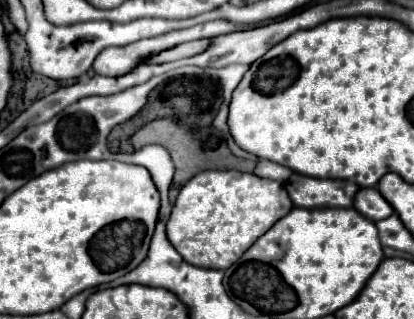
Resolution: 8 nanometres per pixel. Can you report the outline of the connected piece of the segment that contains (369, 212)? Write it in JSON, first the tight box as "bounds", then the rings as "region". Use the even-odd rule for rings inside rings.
{"bounds":[353,187,393,221],"region":[[[365,187],[359,189],[355,199],[353,199],[353,207],[365,215],[371,221],[381,221],[387,219],[393,213],[393,207],[389,207],[389,203],[381,197],[381,193],[375,187]]]}

